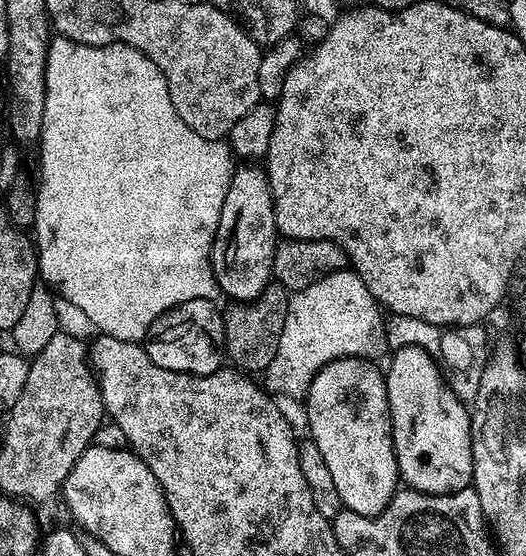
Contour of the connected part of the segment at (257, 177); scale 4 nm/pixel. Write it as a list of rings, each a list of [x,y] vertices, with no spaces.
[[[236,168],[231,174],[229,191],[225,191],[225,203],[221,203],[221,219],[217,223],[217,231],[211,244],[211,274],[215,277],[216,290],[232,297],[230,300],[235,303],[246,303],[255,299],[265,286],[272,284],[271,264],[275,258],[276,244],[275,212],[266,172],[262,168]]]

